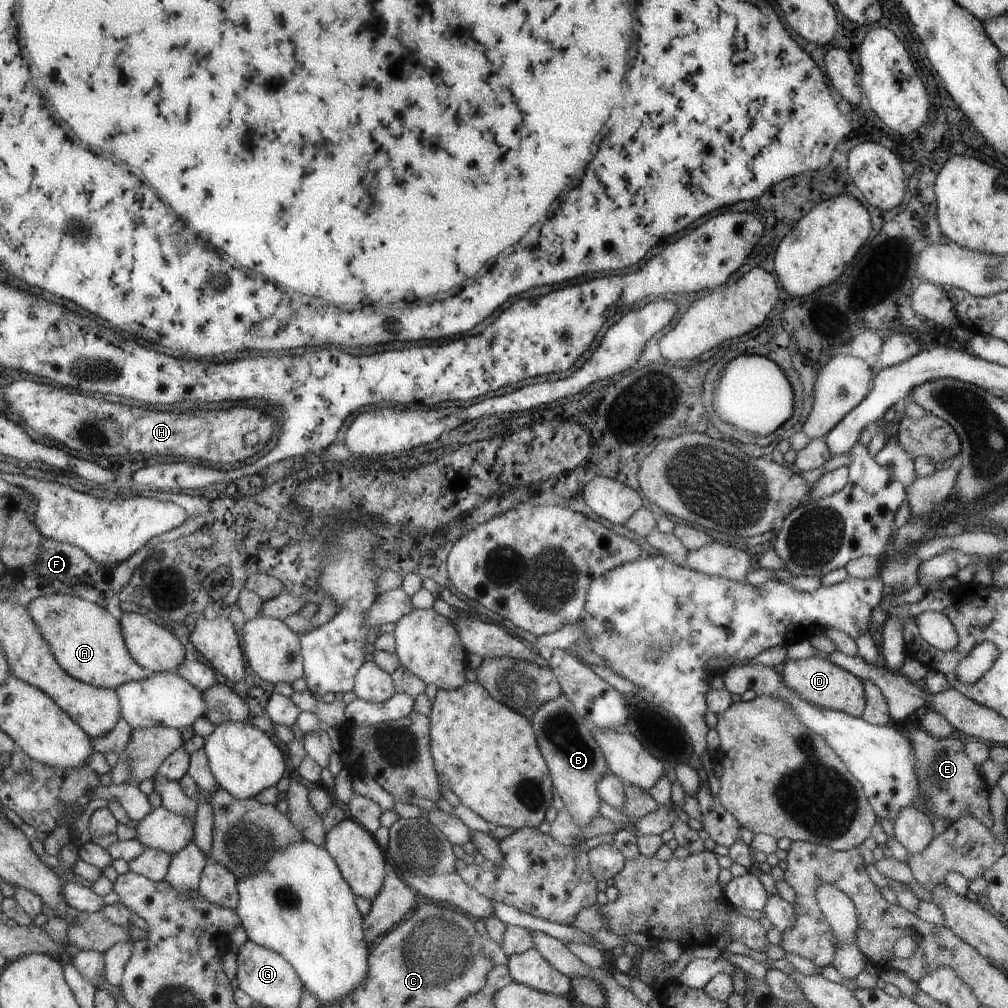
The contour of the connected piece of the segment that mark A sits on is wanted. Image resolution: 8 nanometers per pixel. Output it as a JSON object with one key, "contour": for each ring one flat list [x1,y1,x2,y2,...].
{"contour":[[53,594,34,599,25,608,27,608,28,614,35,626,37,626,41,637,46,644,49,644,49,649,57,665,71,678,96,688,115,691,124,683,147,679,153,674,151,671,139,667,131,659,129,652,126,650,118,621,109,612,106,612,103,607,90,604,78,597]]}

